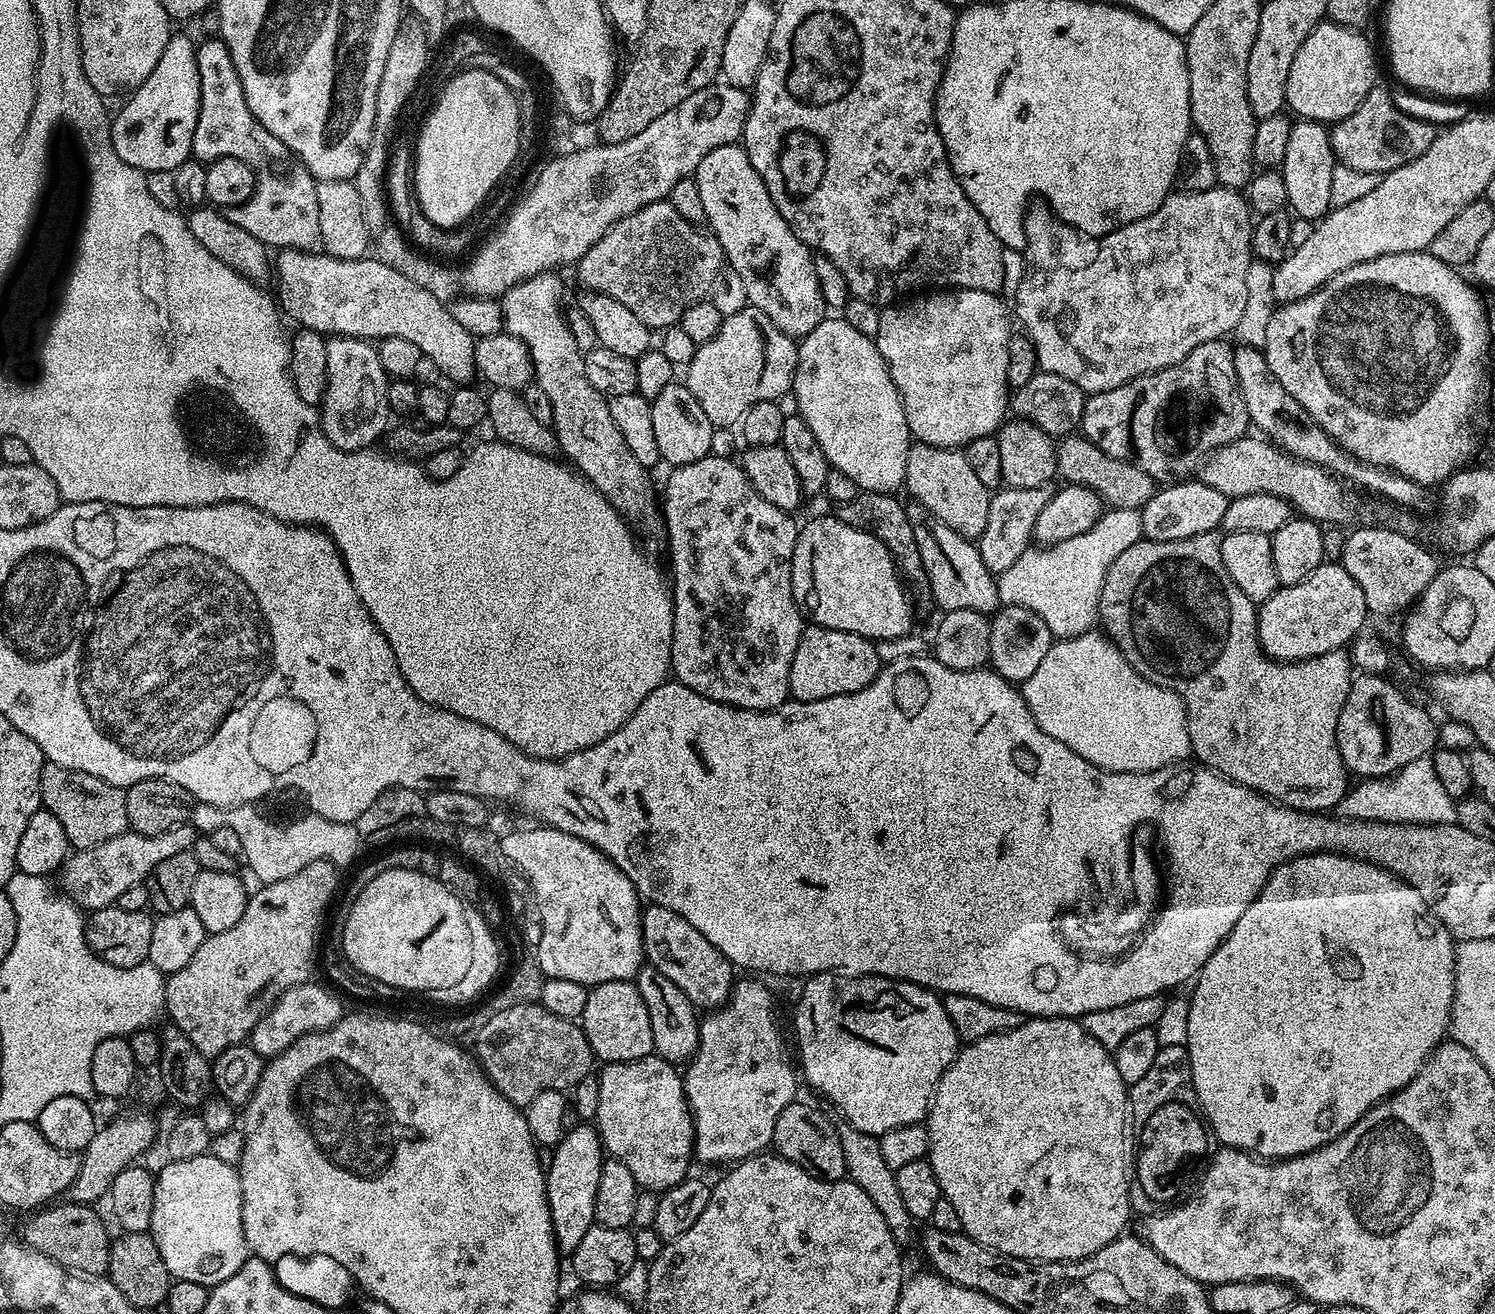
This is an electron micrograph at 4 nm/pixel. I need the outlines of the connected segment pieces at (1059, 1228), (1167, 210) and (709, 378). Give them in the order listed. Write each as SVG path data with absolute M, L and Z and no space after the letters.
M1038 1016L1025 1019L1022 1026L990 1034L965 1043L954 1062L942 1074L936 1087L936 1099L928 1113L926 1127L930 1134L927 1160L938 1178L943 1199L949 1200L962 1218L962 1231L982 1246L993 1248L1003 1256L1033 1262L1067 1262L1081 1260L1125 1235L1128 1215L1133 1215L1130 1191L1130 1160L1124 1157L1124 1132L1130 1128L1130 1088L1118 1074L1115 1055L1084 1029L1079 1019L1070 1016Z
M1217 186L1201 192L1173 191L1154 214L1146 218L1138 218L1138 222L1130 222L1118 230L1105 236L1085 236L1053 214L1047 203L1036 202L1024 213L1024 229L1026 230L1026 259L1024 261L1024 277L1014 297L1014 316L1022 327L1023 335L1032 341L1036 351L1036 362L1039 371L1059 374L1069 382L1074 382L1086 394L1114 390L1139 376L1149 376L1151 372L1166 370L1186 358L1190 350L1202 346L1202 342L1223 340L1235 333L1238 318L1242 318L1242 310L1246 310L1246 274L1254 263L1252 254L1252 230L1254 216L1248 207L1247 199L1235 188Z
M751 306L743 307L733 316L728 314L723 317L718 332L709 341L697 347L692 360L686 365L686 371L688 371L686 386L690 394L698 398L698 406L702 406L706 418L710 418L713 429L716 430L728 428L731 424L732 427L739 425L744 415L750 410L750 406L758 402L779 401L780 396L787 397L792 391L792 379L796 373L797 341L782 330L778 330L778 326L774 326L774 322L770 322L770 318L762 314L762 310Z

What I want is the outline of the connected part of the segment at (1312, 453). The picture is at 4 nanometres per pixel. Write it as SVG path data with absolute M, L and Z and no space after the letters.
M1237 347L1234 351L1234 372L1238 374L1238 386L1242 402L1246 402L1246 414L1251 427L1261 437L1267 438L1295 459L1316 464L1325 472L1331 472L1333 476L1357 489L1360 487L1373 492L1368 494L1381 501L1406 508L1413 514L1428 512L1431 508L1433 511L1434 492L1429 485L1414 482L1402 474L1393 472L1391 468L1379 468L1362 462L1339 448L1330 438L1330 434L1326 434L1326 430L1322 430L1322 426L1318 426L1314 418L1310 418L1310 414L1306 414L1306 410L1302 410L1302 406L1298 406L1294 398L1290 398L1290 394L1286 394L1286 386L1282 386L1282 382L1274 378L1274 370L1270 370L1261 349Z

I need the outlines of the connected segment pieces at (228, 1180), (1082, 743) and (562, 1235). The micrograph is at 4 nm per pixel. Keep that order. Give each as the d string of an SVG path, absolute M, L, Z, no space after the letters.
M211 1154L185 1160L171 1160L163 1170L155 1173L154 1210L150 1213L148 1232L166 1262L172 1280L199 1284L221 1284L230 1278L249 1258L246 1234L242 1230L242 1182L237 1165L222 1162Z
M1103 631L1057 639L1046 650L1046 658L1042 658L1038 670L1022 681L1022 691L1034 722L1050 738L1058 738L1062 746L1070 746L1074 754L1107 772L1162 770L1167 764L1178 764L1192 756L1188 715L1182 698L1174 690L1142 678Z
M580 1122L576 1127L567 1129L564 1137L554 1146L553 1161L544 1178L544 1193L548 1195L556 1247L561 1253L570 1254L578 1250L578 1242L582 1242L586 1230L596 1224L594 1198L598 1194L598 1178L605 1159L600 1134L588 1122Z

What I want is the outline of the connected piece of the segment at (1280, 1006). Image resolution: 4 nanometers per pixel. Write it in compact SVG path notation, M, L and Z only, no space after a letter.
M1313 852L1311 856L1299 856L1293 860L1286 861L1285 864L1278 865L1270 874L1266 886L1256 895L1256 900L1250 902L1250 906L1246 906L1246 914L1242 914L1242 918L1238 918L1238 922L1234 922L1234 930L1230 930L1230 934L1224 939L1222 946L1218 946L1218 950L1214 950L1214 954L1210 954L1210 958L1201 966L1194 980L1196 989L1190 992L1188 1001L1190 1006L1190 1026L1188 1027L1186 1047L1190 1058L1190 1070L1192 1071L1196 1097L1202 1106L1208 1124L1212 1127L1213 1137L1223 1147L1238 1148L1241 1152L1253 1153L1269 1162L1273 1160L1289 1160L1291 1156L1301 1156L1307 1152L1318 1150L1323 1144L1329 1144L1331 1140L1338 1138L1346 1130L1350 1130L1350 1126L1354 1126L1354 1122L1358 1122L1358 1118L1365 1116L1375 1104L1381 1104L1387 1096L1402 1090L1402 1086L1406 1086L1420 1073L1421 1066L1427 1062L1428 1057L1432 1055L1435 1048L1449 1035L1448 1019L1452 1013L1452 999L1454 998L1456 945L1457 941L1446 930L1446 926L1442 926L1442 922L1428 909L1426 902L1422 902L1422 898L1419 897L1416 888L1407 884L1405 880L1399 880L1393 872L1387 872L1385 868L1379 868L1376 864L1371 864L1369 860L1358 860L1354 856L1346 856L1338 852Z

